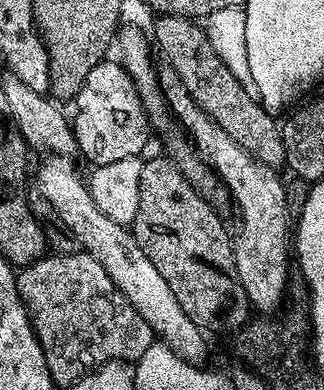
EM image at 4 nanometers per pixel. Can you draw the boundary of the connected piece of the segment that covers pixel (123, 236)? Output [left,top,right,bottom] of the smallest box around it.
[33,154,207,365]

